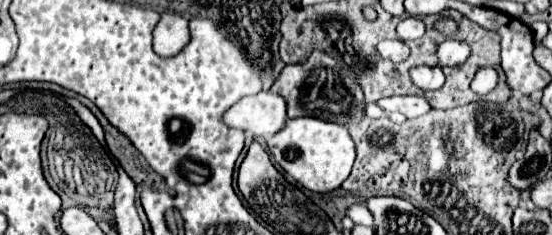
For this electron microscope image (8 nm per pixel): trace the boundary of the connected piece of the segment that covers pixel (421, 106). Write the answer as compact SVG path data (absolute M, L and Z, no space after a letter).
M393 95L393 97L385 97L385 99L379 101L379 105L385 111L399 111L399 113L403 113L407 119L419 117L419 115L423 115L423 113L427 113L431 109L429 103L423 97L419 97L419 95L411 95L411 97Z

